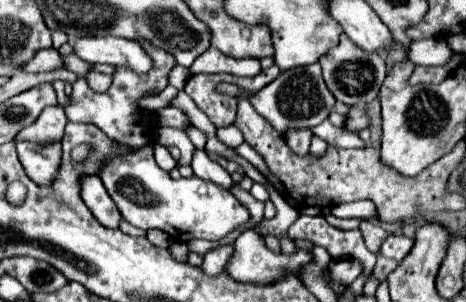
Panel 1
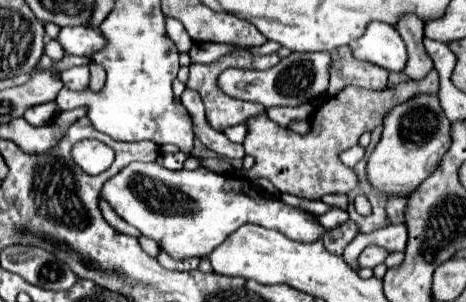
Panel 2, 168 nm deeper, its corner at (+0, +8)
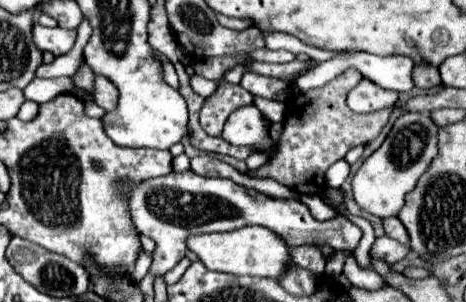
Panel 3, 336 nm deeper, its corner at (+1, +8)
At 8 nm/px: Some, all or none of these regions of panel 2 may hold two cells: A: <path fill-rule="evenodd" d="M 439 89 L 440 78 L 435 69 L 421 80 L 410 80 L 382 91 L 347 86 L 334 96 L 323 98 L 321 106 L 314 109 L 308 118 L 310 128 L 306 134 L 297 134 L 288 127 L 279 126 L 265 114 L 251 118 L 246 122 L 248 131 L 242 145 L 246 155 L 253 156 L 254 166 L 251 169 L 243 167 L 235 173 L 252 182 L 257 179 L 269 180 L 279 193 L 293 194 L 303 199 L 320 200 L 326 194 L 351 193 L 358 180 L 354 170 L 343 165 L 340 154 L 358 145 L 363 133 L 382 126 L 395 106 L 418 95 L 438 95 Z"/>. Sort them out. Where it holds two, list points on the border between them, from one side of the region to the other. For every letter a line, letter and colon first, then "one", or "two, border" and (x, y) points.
A: one

